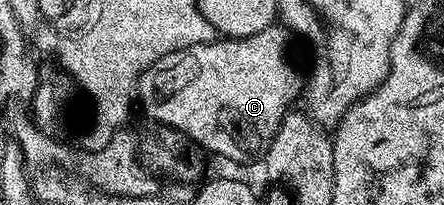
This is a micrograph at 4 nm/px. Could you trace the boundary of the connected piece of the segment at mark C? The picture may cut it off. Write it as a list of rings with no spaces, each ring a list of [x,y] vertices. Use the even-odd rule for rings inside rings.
[[[272,26],[268,30],[260,30],[260,34],[252,34],[248,38],[215,38],[208,44],[193,44],[191,48],[182,48],[178,52],[168,54],[164,58],[160,58],[148,70],[144,70],[138,78],[136,85],[137,99],[142,99],[142,108],[147,112],[151,121],[167,124],[170,128],[176,128],[179,132],[190,137],[199,148],[207,153],[215,152],[218,156],[223,156],[226,160],[254,160],[265,157],[268,146],[272,142],[272,138],[276,138],[276,134],[280,130],[282,120],[286,117],[286,113],[291,111],[294,99],[301,97],[304,92],[304,80],[296,69],[290,65],[290,60],[286,57],[286,35],[287,29],[282,26]]]

